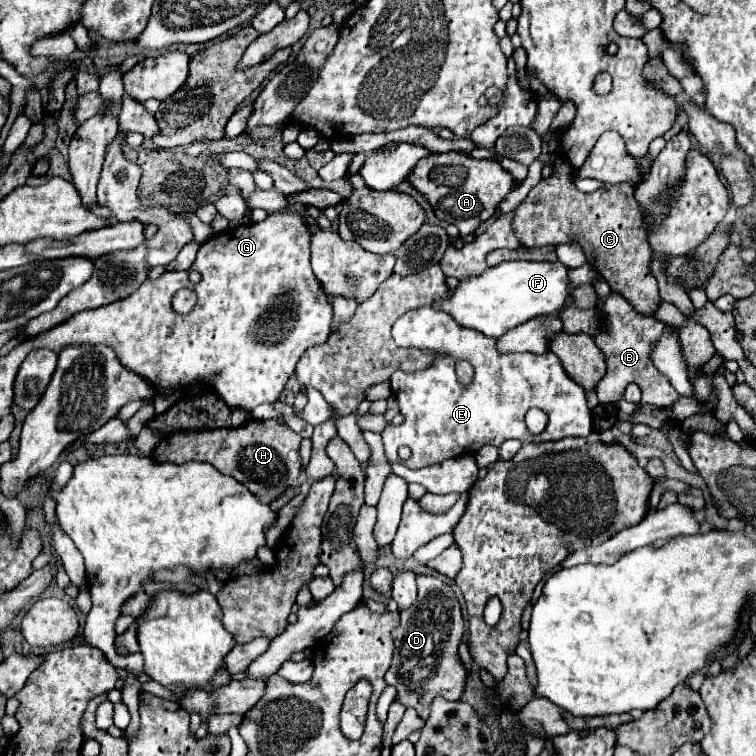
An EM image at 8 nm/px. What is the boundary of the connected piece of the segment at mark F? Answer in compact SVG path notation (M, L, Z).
M502 262L500 266L486 268L480 276L462 280L448 300L438 300L434 306L446 310L454 320L466 328L480 330L486 336L500 338L506 330L520 326L540 314L558 316L570 298L568 266L562 262Z

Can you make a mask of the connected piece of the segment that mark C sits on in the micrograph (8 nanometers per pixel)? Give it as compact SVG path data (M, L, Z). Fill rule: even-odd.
M558 156L554 160L552 176L542 178L512 212L516 238L526 248L578 242L584 248L586 260L606 278L614 292L622 294L640 314L654 314L660 294L658 282L654 282L654 276L650 274L650 258L654 252L648 242L648 224L634 198L638 182L606 184L592 194L584 194L572 184L570 172L570 162L564 156Z

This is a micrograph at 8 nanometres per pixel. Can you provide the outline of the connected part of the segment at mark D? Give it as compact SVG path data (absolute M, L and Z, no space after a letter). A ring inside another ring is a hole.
M412 570L396 572L394 584L392 584L392 598L398 602L398 610L402 610L400 612L402 622L392 632L396 650L394 650L392 666L386 672L384 680L386 684L392 684L398 690L396 698L404 706L416 708L420 718L426 720L430 714L432 700L436 696L442 696L446 700L460 700L464 690L466 670L464 670L464 664L456 658L458 644L464 634L460 604L454 590L448 584L444 584L440 578L426 576L426 574L420 574L416 578ZM416 594L418 594L418 604L414 604Z

